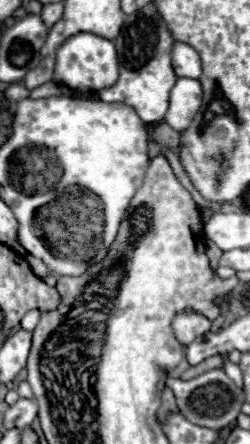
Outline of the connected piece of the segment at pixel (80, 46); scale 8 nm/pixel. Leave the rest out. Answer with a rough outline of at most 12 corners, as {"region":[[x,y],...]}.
{"region":[[80,32],[56,52],[54,80],[72,90],[112,86],[112,40]]}

